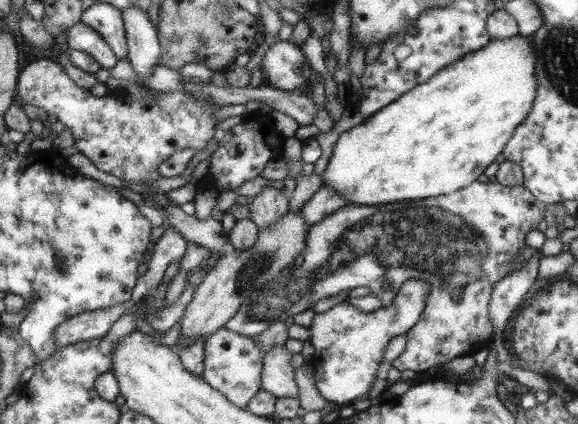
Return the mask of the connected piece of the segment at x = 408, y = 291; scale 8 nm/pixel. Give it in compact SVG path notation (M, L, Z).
M406 280L388 308L364 314L344 300L322 314L314 314L308 328L308 342L314 346L314 352L306 364L314 370L314 386L320 396L336 406L350 404L358 396L366 398L376 382L378 368L384 362L388 342L396 336L404 336L420 322L426 310L428 292L430 288L422 280Z

